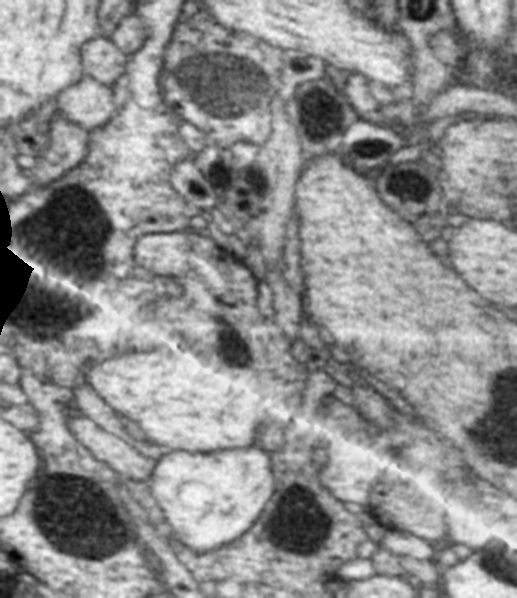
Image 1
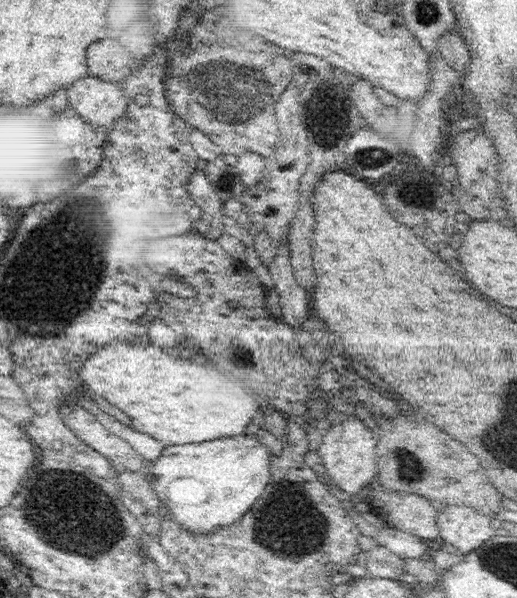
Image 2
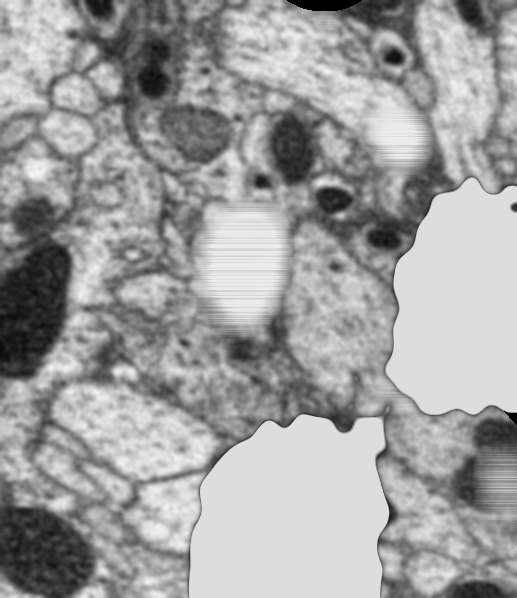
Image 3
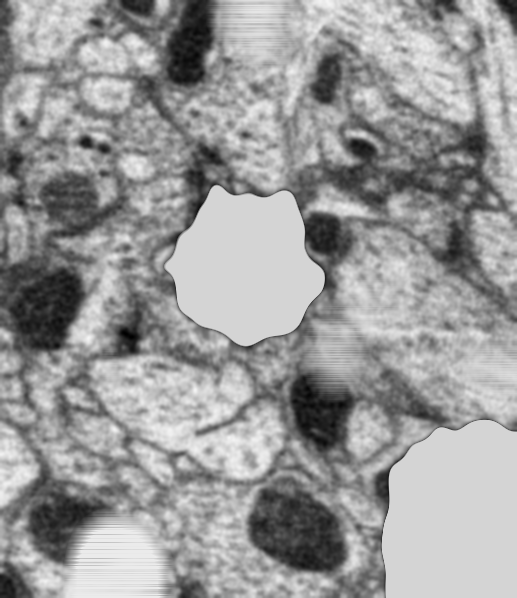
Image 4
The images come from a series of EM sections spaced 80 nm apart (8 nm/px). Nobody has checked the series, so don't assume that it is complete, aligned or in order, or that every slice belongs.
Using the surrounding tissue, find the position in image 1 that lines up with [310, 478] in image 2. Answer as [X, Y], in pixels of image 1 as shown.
[317, 483]

